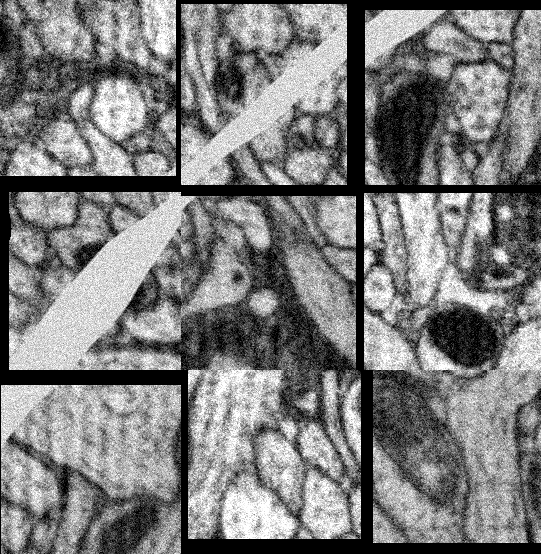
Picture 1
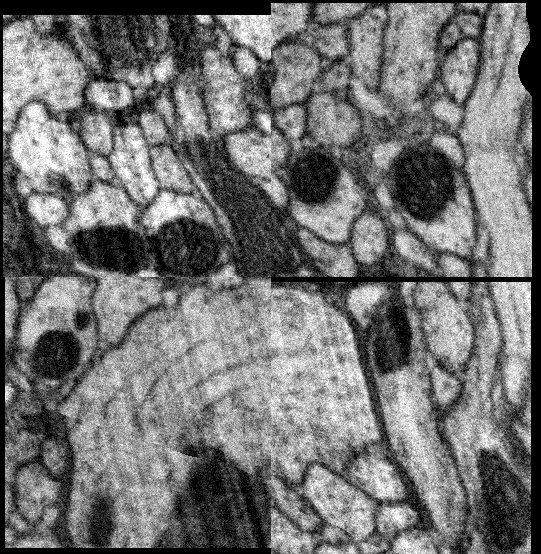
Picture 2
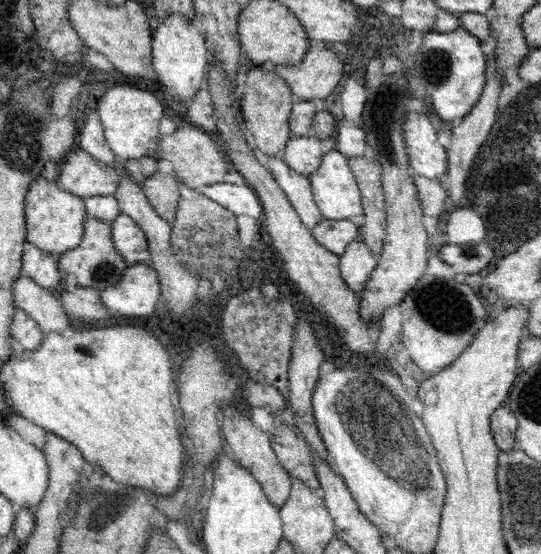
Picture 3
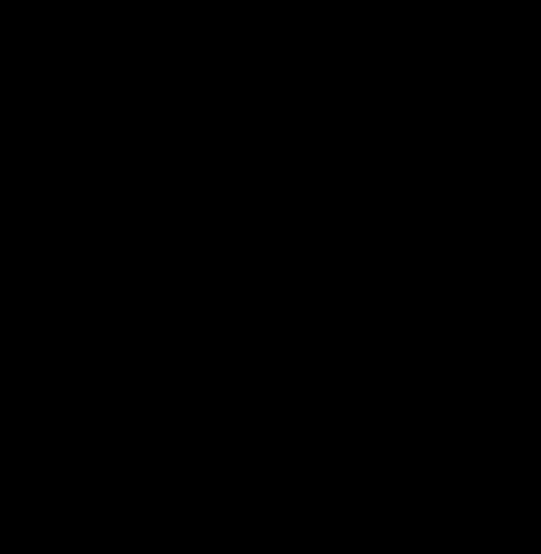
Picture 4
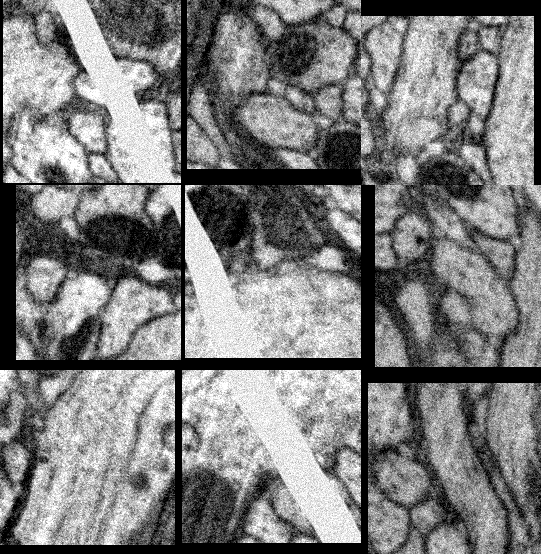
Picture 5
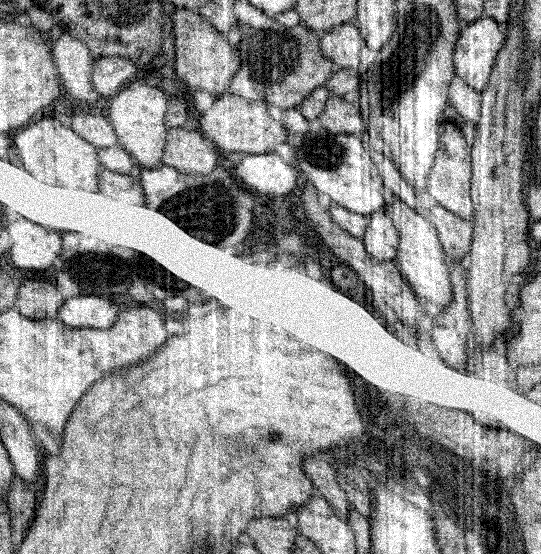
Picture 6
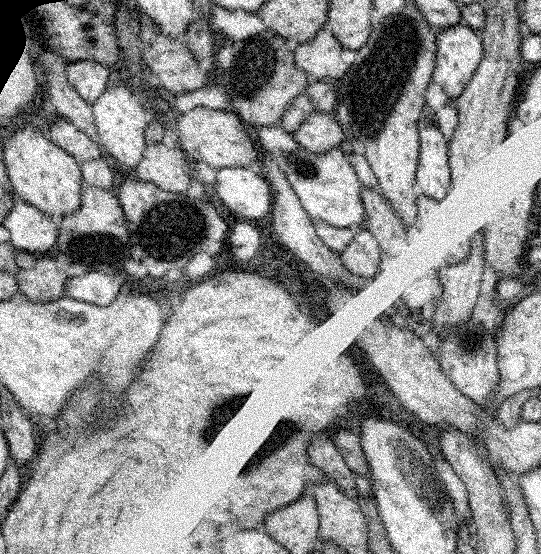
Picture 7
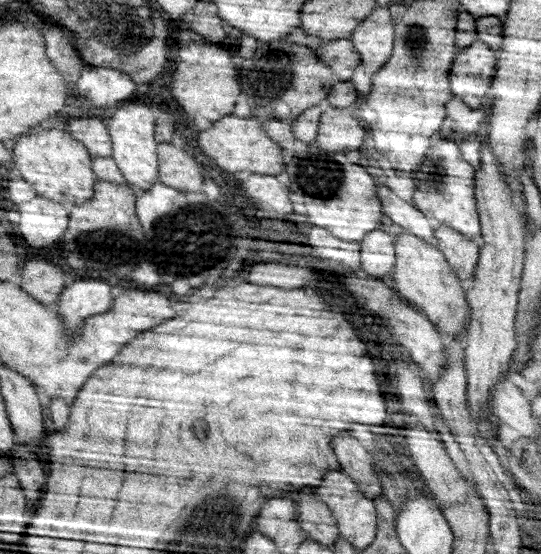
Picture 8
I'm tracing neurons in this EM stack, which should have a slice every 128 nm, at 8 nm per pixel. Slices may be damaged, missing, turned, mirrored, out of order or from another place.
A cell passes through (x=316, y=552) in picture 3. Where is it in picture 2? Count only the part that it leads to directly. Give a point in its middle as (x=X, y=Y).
(x=350, y=515)

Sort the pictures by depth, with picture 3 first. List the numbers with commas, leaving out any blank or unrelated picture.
3, 1, 7, 6, 8, 5, 2

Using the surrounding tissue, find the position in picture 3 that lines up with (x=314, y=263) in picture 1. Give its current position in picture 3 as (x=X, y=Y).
(x=305, y=238)

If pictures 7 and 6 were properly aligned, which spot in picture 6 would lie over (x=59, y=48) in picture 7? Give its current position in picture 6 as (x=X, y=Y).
(x=77, y=49)

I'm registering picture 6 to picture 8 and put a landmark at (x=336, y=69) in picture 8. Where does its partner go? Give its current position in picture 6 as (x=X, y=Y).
(x=343, y=51)

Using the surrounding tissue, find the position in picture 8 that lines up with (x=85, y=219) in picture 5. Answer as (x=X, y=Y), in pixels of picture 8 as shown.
(x=78, y=224)

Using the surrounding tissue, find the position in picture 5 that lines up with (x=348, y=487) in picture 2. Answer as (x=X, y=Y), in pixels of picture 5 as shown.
(x=390, y=493)

